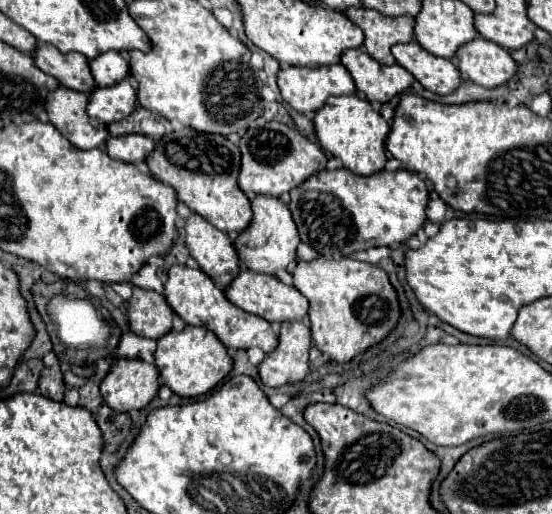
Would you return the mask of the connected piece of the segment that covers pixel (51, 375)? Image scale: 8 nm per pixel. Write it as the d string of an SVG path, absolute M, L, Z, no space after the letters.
M44 368L42 370L40 382L38 382L38 392L56 402L64 400L64 382L62 382L60 368Z

